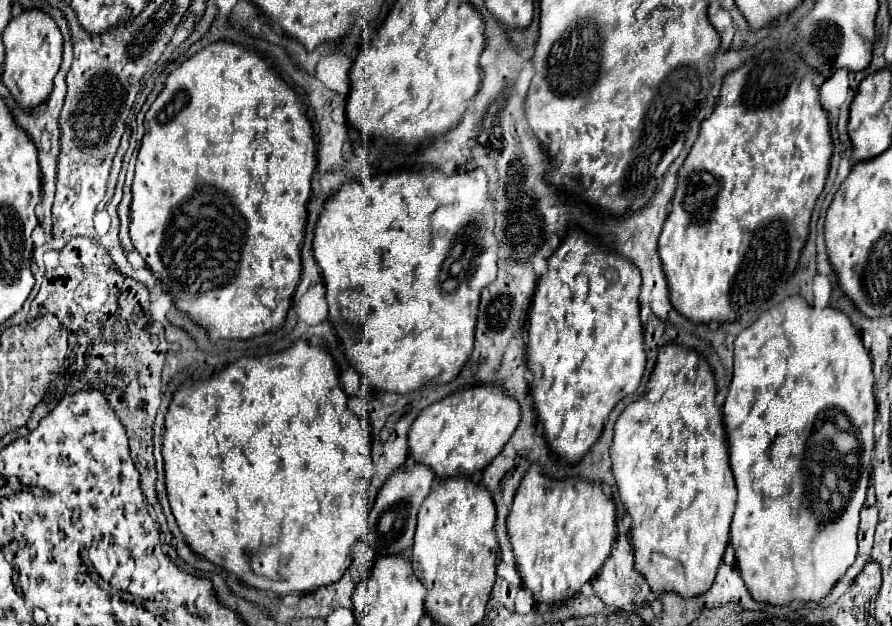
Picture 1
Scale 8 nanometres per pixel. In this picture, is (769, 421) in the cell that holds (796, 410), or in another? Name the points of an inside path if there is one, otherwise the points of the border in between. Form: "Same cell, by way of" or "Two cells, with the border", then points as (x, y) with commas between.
Same cell, by way of (781, 412)

